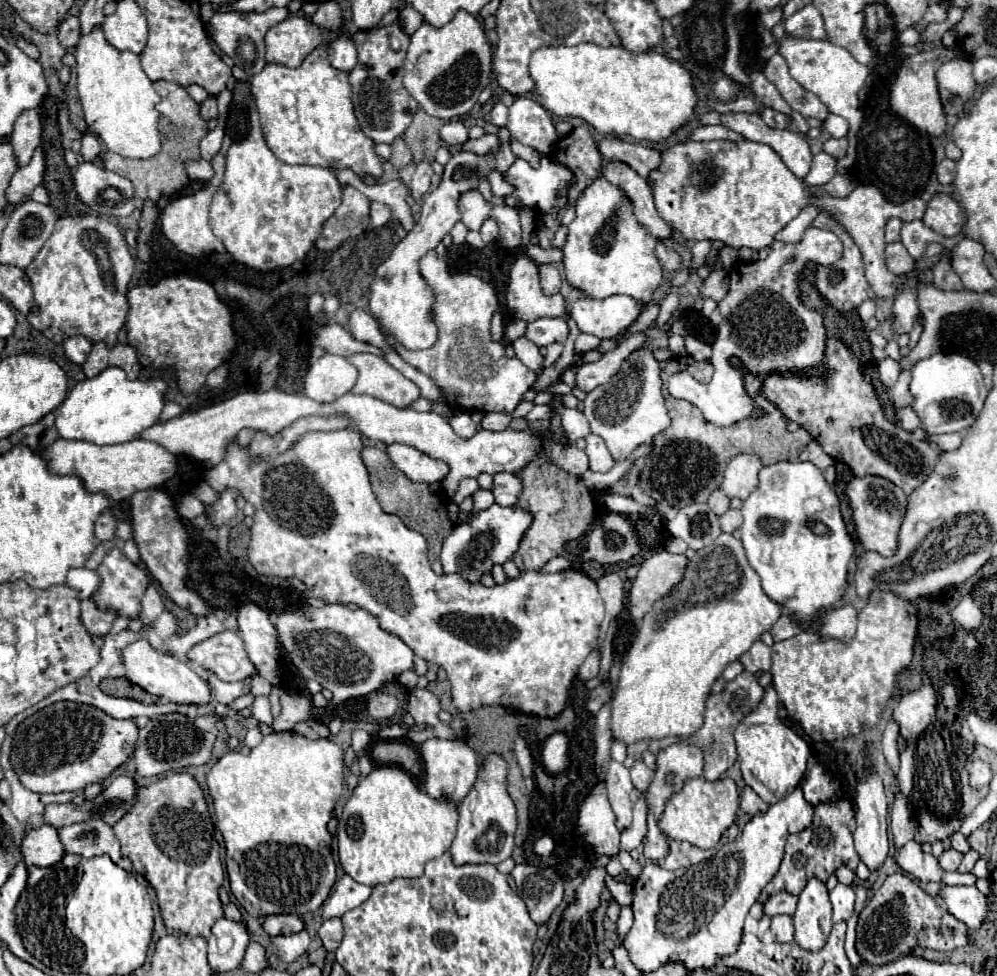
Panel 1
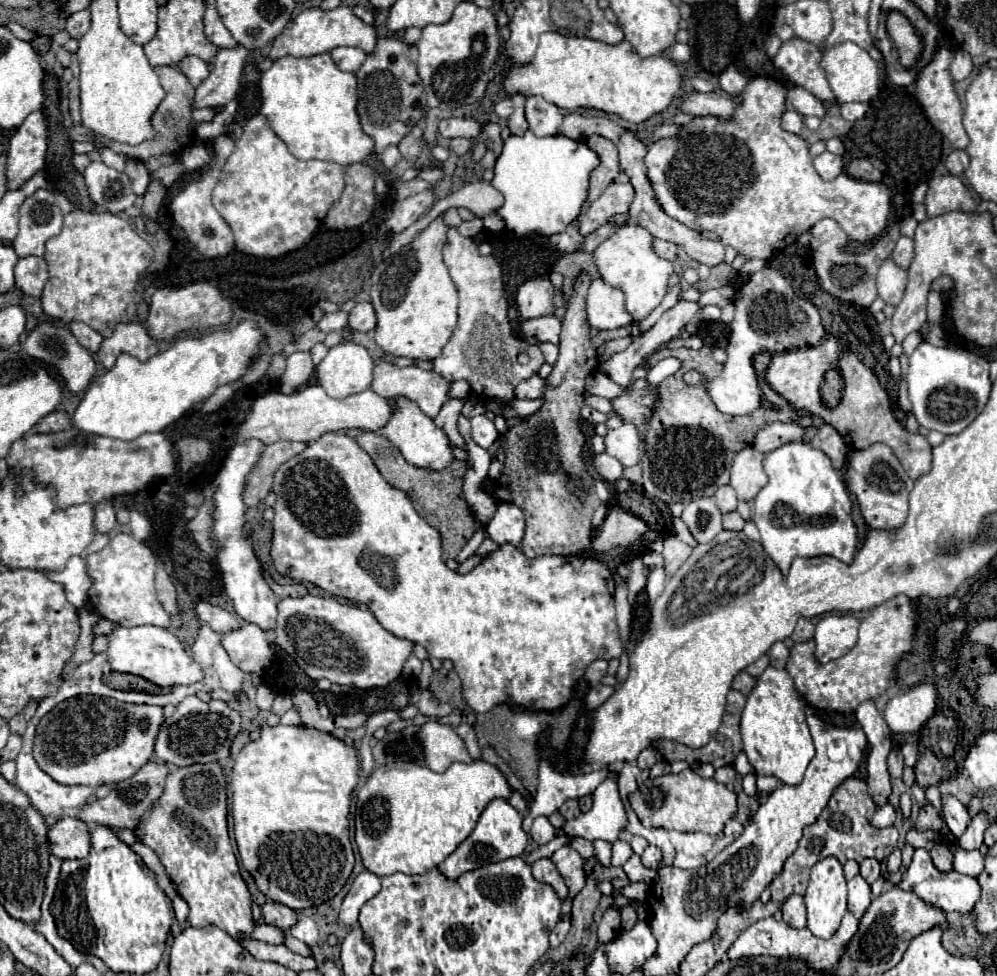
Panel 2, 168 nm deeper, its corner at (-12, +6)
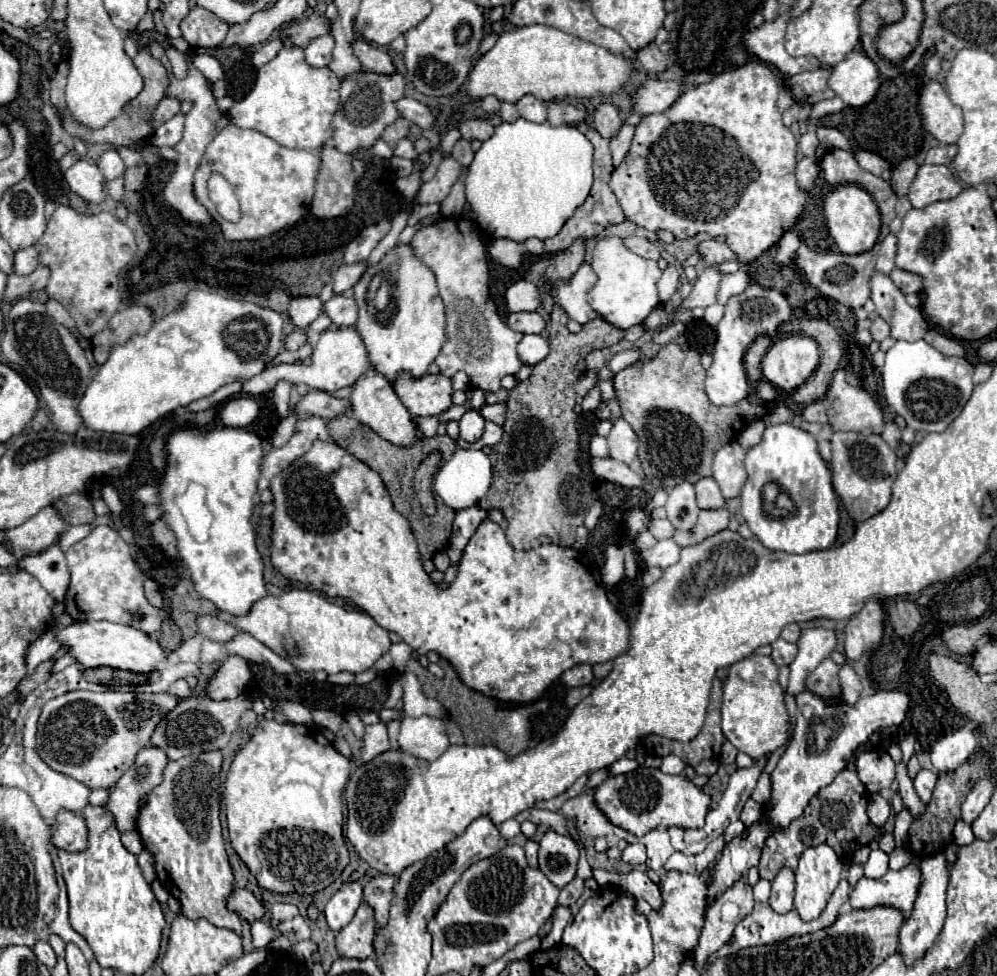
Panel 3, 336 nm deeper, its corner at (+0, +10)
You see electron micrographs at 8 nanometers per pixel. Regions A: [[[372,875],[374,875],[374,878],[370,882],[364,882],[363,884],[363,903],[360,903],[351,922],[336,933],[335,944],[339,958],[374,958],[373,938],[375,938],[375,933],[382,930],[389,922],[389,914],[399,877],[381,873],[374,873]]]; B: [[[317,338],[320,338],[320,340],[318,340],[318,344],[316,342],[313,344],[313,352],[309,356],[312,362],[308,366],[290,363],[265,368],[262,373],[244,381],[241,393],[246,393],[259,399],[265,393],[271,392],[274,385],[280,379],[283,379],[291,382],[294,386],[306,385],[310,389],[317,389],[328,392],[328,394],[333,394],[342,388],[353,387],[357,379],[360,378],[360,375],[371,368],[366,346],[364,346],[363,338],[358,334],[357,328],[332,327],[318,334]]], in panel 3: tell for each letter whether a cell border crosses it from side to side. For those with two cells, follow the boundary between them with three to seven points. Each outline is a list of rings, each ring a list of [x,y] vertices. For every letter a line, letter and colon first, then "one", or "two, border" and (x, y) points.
A: two, border (363, 903), (371, 910), (376, 931)
B: one

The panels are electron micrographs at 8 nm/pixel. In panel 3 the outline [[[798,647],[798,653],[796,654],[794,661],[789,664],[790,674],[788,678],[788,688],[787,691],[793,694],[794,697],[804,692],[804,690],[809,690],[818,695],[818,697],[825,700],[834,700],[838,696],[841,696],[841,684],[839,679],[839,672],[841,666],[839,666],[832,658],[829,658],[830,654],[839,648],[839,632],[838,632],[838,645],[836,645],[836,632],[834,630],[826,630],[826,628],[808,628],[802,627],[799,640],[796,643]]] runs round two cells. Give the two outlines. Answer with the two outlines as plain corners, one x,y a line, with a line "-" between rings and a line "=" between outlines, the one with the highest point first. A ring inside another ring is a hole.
802,627
799,640
796,643
798,653
794,661
789,664
790,674
788,678
787,691
793,694
794,697
807,690
805,687
806,677
812,673
820,662
825,658
829,658
830,654
839,648
839,632
838,632
838,645
836,645
836,632
834,630
826,630
826,628
808,628
=
825,658
820,665
806,677
805,687
818,697
825,700
834,700
841,696
839,666
832,658

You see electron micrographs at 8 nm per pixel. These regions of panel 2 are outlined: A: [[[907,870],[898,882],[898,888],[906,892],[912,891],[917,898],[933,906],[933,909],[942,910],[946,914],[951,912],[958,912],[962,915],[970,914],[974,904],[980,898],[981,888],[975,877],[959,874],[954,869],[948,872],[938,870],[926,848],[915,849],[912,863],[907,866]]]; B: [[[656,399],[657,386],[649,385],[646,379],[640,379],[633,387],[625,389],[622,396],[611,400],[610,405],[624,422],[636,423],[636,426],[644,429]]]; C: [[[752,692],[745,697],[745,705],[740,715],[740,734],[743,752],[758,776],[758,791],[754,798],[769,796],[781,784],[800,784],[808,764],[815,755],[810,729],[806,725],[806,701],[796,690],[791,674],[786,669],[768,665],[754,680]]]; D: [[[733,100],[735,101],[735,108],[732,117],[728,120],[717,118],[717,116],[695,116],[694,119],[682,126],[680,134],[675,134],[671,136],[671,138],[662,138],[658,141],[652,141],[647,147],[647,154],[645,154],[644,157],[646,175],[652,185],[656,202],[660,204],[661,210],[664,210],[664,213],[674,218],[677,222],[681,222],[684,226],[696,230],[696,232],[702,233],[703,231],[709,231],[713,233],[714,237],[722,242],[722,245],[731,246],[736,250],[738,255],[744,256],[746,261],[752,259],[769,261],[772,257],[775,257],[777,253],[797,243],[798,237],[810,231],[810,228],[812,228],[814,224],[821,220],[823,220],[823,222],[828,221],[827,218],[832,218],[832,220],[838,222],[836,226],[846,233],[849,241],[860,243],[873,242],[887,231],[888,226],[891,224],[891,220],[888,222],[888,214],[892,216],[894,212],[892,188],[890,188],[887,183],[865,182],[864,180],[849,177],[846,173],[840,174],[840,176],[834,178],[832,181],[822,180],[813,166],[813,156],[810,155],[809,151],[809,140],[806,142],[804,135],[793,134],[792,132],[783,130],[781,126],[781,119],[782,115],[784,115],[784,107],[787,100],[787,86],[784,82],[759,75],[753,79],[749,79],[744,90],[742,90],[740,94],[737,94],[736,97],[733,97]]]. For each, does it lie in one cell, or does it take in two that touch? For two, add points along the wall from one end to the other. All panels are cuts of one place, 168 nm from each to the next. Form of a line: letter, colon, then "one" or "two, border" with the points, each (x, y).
A: one
B: one
C: two, border (758, 777), (761, 774), (773, 775), (781, 783)
D: one

